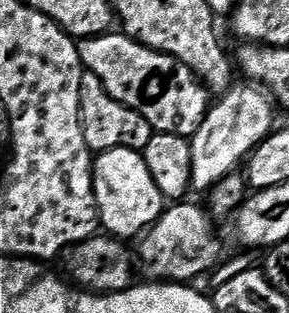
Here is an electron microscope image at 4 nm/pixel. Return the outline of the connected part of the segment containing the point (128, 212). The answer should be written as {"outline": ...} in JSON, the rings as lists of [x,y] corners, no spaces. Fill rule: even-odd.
{"outline":[[[131,148],[102,150],[93,163],[93,191],[99,222],[110,235],[122,240],[136,239],[155,225],[167,209],[167,200],[159,192],[145,163],[142,151]]]}

